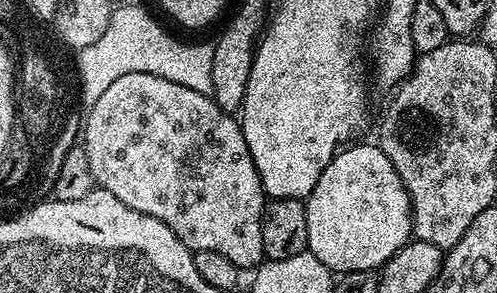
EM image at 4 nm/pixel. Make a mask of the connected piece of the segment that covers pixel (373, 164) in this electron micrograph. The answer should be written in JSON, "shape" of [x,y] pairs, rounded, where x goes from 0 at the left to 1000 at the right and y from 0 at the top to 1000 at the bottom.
{"shape":[[[706,491],[696,505],[684,509],[682,522],[674,529],[674,543],[654,573],[654,587],[646,587],[646,614],[638,614],[638,642],[630,642],[630,655],[614,679],[618,710],[618,853],[630,874],[638,874],[638,887],[646,887],[646,901],[654,901],[660,922],[668,928],[710,928],[712,922],[761,925],[801,853],[817,840],[831,812],[827,686],[819,666],[819,645],[811,638],[807,601],[799,601],[783,532],[775,532],[769,498],[761,491],[748,491],[748,498],[714,495],[722,491]]]}

